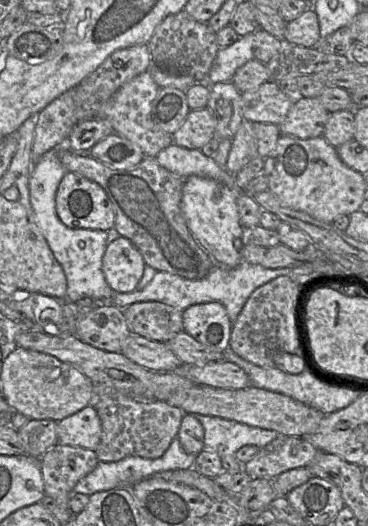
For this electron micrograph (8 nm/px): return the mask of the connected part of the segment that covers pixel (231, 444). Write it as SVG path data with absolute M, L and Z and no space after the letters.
M195 415L204 428L204 450L235 454L245 445L259 449L280 435L276 431L250 426L216 416Z

